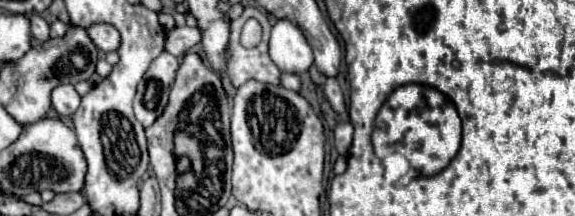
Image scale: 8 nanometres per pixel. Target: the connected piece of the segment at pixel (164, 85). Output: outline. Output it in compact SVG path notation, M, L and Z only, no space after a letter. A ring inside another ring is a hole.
M162 51L144 73L144 79L140 81L134 97L134 115L144 127L154 123L154 119L164 111L178 63L178 57L170 55L168 51Z

